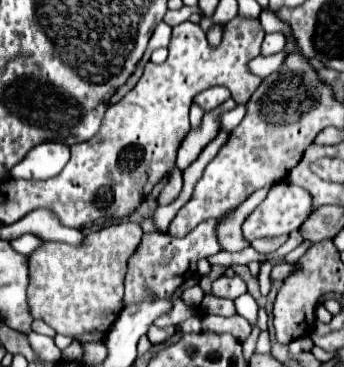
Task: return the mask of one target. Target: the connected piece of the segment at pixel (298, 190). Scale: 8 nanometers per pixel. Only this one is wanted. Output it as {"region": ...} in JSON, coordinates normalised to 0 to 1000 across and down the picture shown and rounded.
{"region":[[[802,499],[779,520],[773,542],[715,591],[715,602],[703,613],[703,640],[721,662],[733,662],[738,651],[767,651],[767,646],[843,640],[901,591],[901,580],[907,580],[907,531],[895,531],[895,520],[884,520],[878,510],[860,510],[860,504]]]}

